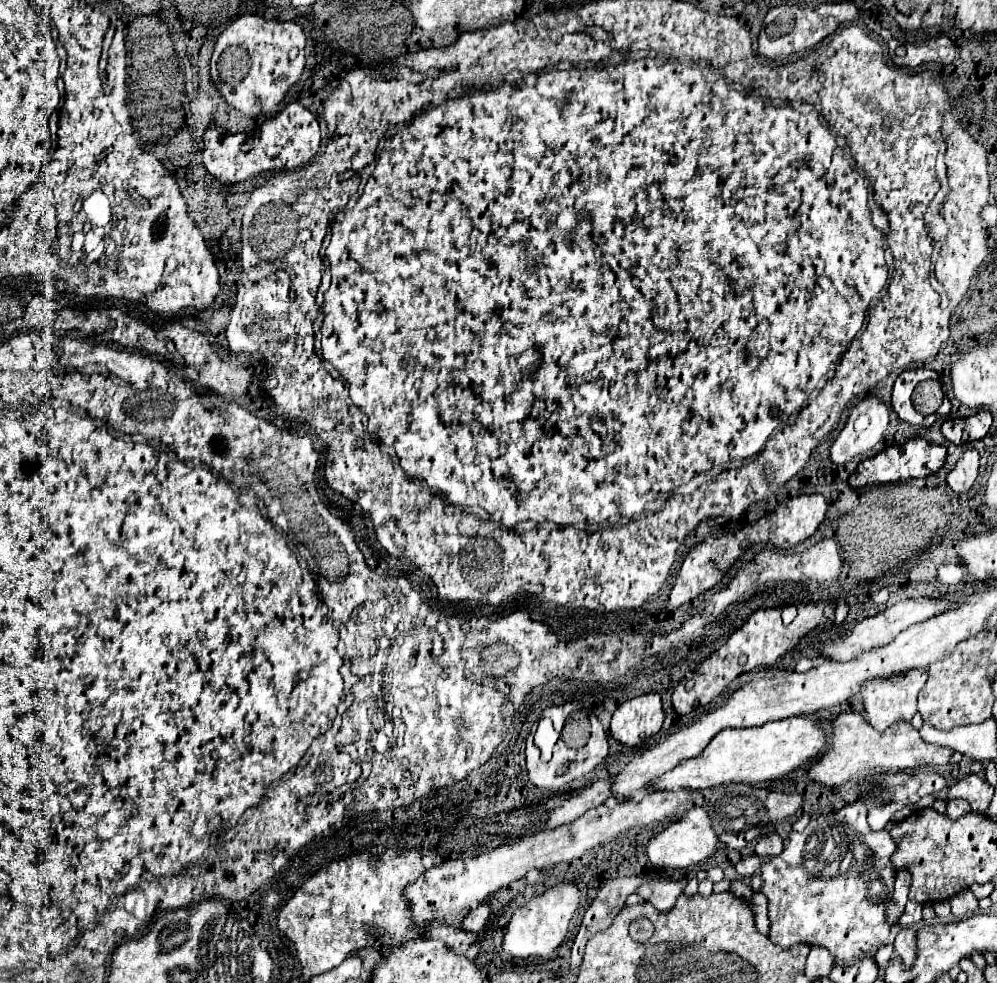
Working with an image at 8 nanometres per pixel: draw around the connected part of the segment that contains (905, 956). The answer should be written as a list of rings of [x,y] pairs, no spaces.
[[[903,927],[895,937],[893,945],[905,965],[911,965],[911,961],[915,961],[915,929],[913,927]]]

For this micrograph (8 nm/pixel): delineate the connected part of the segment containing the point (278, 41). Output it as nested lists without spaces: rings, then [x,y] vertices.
[[[259,15],[237,17],[217,39],[211,57],[211,77],[225,97],[225,101],[247,117],[257,117],[261,113],[271,113],[283,101],[291,85],[295,85],[305,67],[305,33],[293,21],[267,21]]]

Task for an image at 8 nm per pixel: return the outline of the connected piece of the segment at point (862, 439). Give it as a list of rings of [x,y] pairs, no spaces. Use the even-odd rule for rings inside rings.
[[[865,395],[851,411],[843,431],[831,447],[831,461],[841,467],[853,457],[873,449],[885,435],[889,407],[877,395]]]

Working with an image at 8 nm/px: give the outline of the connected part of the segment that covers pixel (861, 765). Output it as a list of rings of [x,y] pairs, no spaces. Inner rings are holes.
[[[841,711],[831,721],[831,733],[825,751],[815,761],[809,763],[807,777],[819,785],[835,787],[849,781],[853,775],[859,775],[861,771],[869,771],[869,769],[913,773],[917,769],[947,765],[951,755],[953,751],[947,747],[925,743],[919,731],[907,721],[897,721],[885,731],[875,731],[859,713]]]

